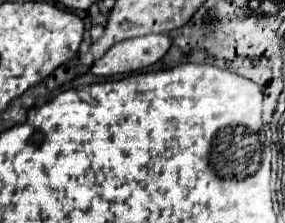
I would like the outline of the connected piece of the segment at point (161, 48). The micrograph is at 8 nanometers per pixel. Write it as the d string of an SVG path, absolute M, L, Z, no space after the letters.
M151 33L135 39L125 39L115 43L99 61L95 61L91 73L99 77L111 77L145 69L157 63L169 51L169 45L171 37L167 33Z

